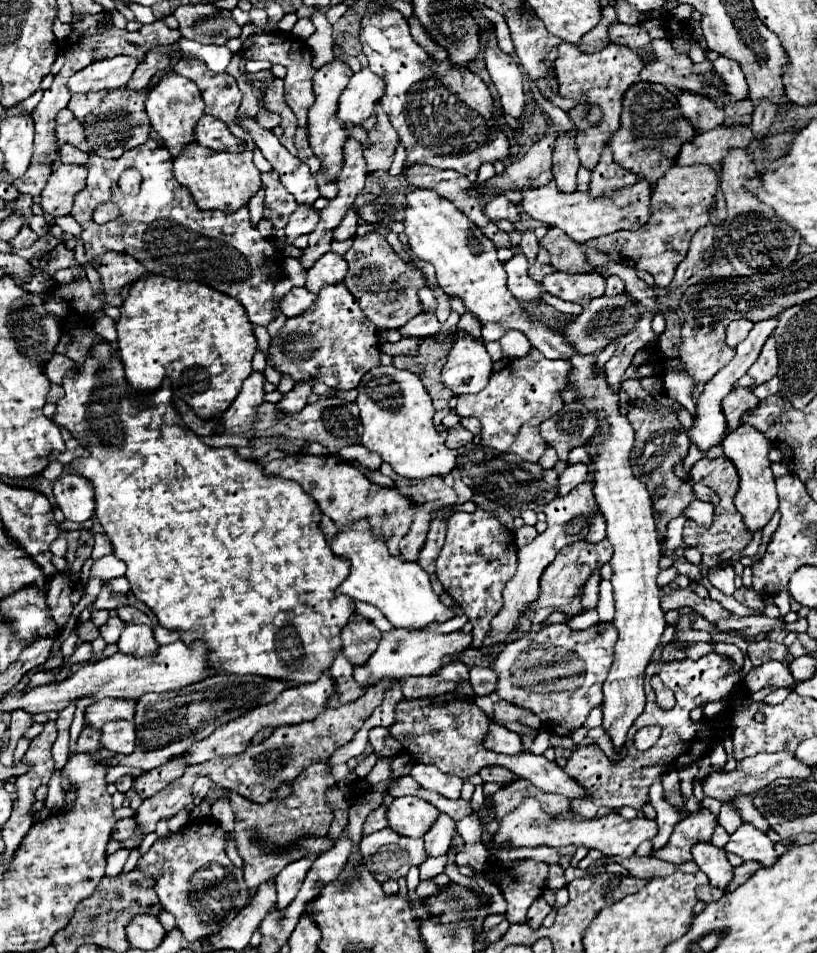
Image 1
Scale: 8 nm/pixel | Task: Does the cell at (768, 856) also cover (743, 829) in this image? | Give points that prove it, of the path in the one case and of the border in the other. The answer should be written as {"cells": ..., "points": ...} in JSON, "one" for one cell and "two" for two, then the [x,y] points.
{"cells":"one","points":[[758,841]]}

